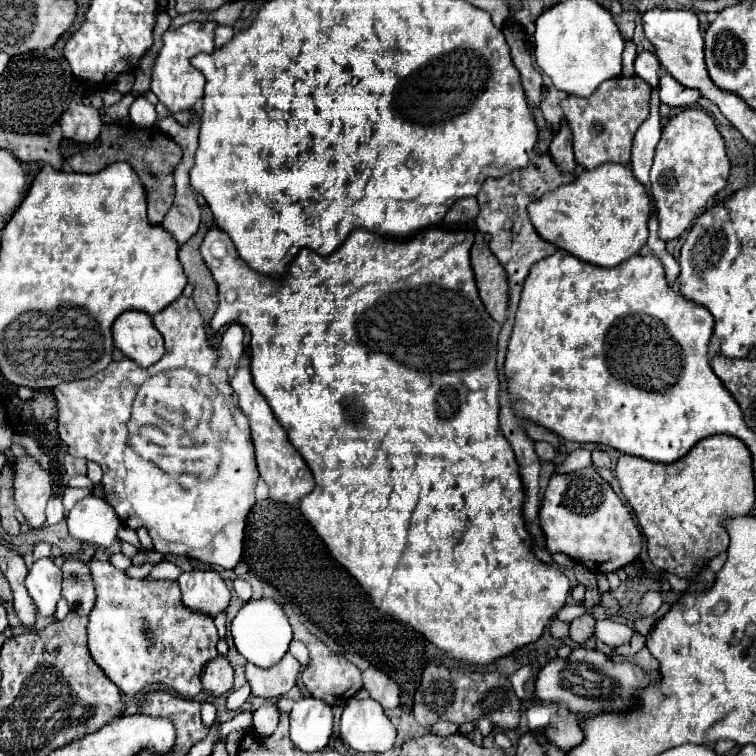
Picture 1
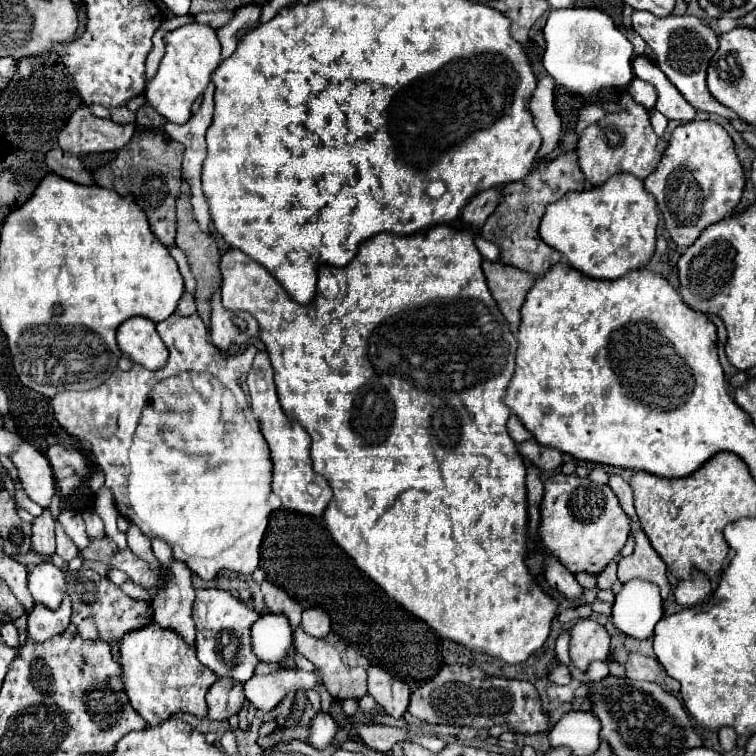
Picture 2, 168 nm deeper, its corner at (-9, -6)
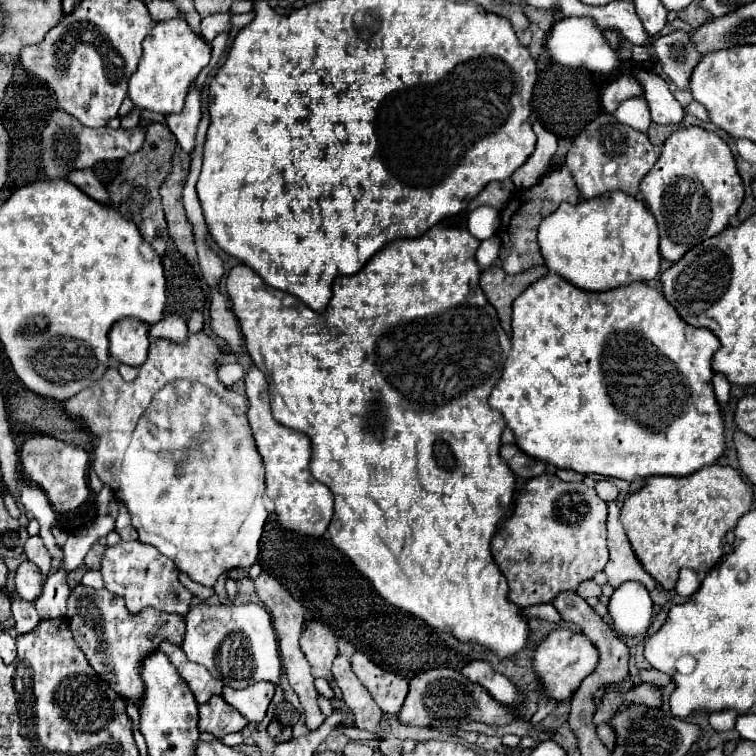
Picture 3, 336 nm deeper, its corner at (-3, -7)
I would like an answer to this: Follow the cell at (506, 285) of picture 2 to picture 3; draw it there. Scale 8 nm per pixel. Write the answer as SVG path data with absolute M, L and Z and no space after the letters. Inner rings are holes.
M493 265L481 273L481 289L485 291L489 303L497 309L501 327L511 335L511 305L531 283L547 275L547 267L539 265L531 271L523 271L519 275L507 275L501 267Z

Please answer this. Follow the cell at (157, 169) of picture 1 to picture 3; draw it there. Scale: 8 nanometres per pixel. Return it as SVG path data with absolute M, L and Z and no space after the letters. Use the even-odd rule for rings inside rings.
M149 123L147 125L147 139L143 143L143 147L133 153L133 155L127 155L123 161L121 161L121 169L119 169L119 175L115 177L115 181L107 187L109 195L111 195L111 201L115 205L115 209L125 217L125 219L131 219L137 227L139 227L139 233L141 237L151 243L151 247L163 255L165 253L165 247L167 247L167 223L165 223L165 215L163 215L163 209L161 209L161 197L159 197L159 187L163 183L163 179L167 177L169 169L171 169L171 155L173 155L173 149L175 149L175 137L171 135L171 131L161 125L161 123Z

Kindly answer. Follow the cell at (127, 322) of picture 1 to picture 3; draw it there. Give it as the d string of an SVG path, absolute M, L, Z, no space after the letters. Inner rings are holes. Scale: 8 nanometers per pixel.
M125 317L109 331L109 353L119 363L139 367L149 355L149 329L143 321Z

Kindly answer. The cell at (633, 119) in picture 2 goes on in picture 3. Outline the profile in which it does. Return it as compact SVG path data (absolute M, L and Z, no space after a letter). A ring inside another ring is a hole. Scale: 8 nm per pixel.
M603 113L599 119L595 119L595 123L591 123L591 127L587 127L587 131L583 131L583 135L577 135L571 149L567 151L565 161L585 199L593 199L609 191L623 191L637 197L639 183L653 169L657 153L647 135L635 131L633 127L621 125L613 115ZM607 161L609 167L613 165L613 173L605 171Z

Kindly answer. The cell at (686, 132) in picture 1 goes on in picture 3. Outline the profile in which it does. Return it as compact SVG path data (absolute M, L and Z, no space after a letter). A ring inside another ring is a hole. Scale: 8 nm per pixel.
M701 127L675 131L663 145L659 161L641 183L641 197L655 215L661 235L661 255L675 263L691 247L721 233L743 203L743 181L729 145Z

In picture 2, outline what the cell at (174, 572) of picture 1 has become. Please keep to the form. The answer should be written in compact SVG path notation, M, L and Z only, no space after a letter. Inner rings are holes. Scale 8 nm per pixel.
M127 581L123 583L120 588L125 594L133 598L138 598L147 601L148 603L151 603L152 601L149 592L133 582Z

